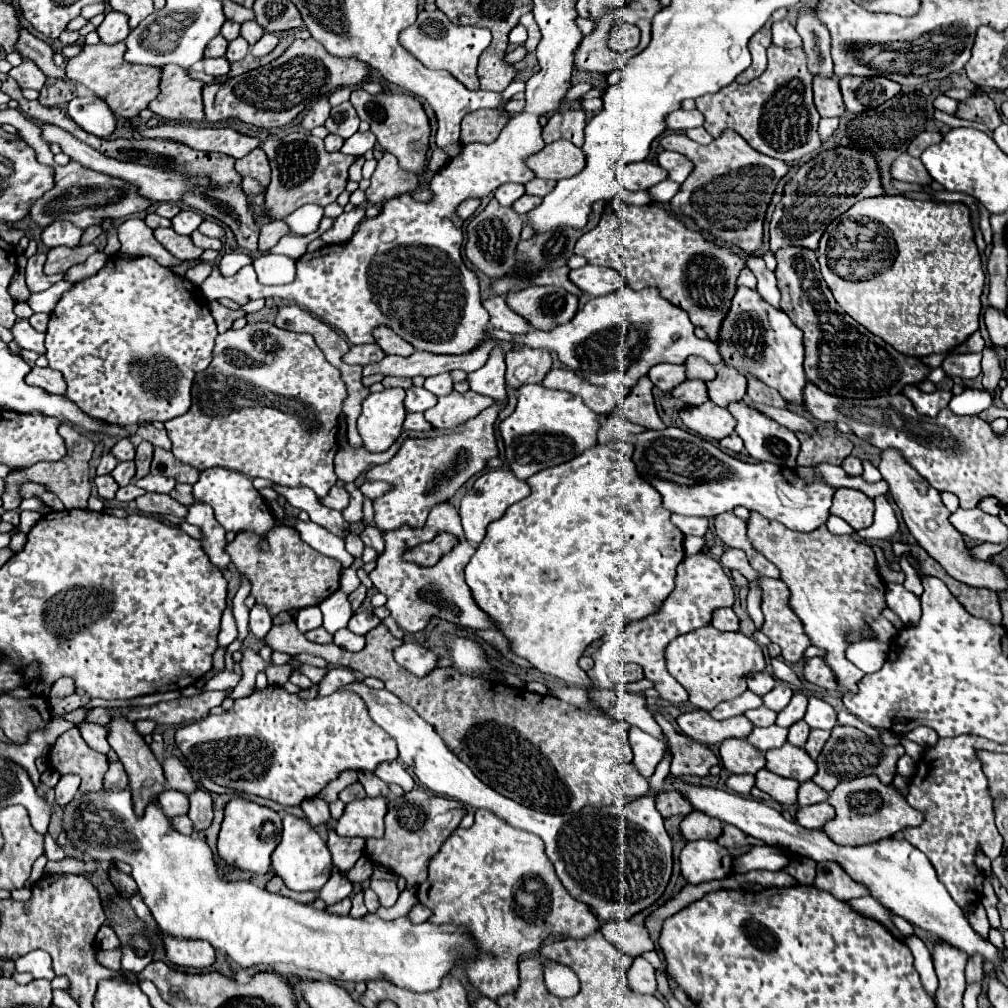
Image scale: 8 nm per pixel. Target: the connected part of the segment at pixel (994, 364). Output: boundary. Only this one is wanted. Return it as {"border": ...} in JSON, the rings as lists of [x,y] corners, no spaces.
{"border":[[[985,348],[981,364],[983,364],[983,388],[985,388],[985,392],[991,394],[991,398],[995,398],[995,388],[1001,380],[1001,372],[1003,372],[999,366],[999,358],[993,350]]]}

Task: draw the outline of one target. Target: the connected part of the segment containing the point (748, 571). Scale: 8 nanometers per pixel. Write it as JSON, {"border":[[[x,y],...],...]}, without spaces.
{"border":[[[727,548],[721,556],[721,564],[729,570],[737,570],[741,572],[749,582],[753,582],[755,578],[759,578],[759,574],[755,574],[755,570],[749,566],[747,556],[743,554],[743,550],[735,550],[735,548]]]}

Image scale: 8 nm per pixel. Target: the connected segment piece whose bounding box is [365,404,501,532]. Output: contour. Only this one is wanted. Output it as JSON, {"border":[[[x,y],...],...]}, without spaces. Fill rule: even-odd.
{"border":[[[493,404],[483,414],[469,422],[455,426],[451,434],[435,438],[405,438],[397,454],[379,466],[365,472],[367,482],[389,482],[391,490],[373,500],[373,522],[381,532],[397,530],[401,526],[423,528],[427,514],[439,502],[447,502],[471,476],[487,466],[487,460],[499,456],[493,424],[501,406]]]}

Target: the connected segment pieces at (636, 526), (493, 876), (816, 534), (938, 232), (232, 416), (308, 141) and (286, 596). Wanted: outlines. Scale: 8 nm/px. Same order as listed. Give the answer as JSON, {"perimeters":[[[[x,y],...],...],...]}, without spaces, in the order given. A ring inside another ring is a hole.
{"perimeters":[[[[613,442],[613,444],[607,444],[607,446],[593,446],[593,448],[585,450],[583,454],[579,454],[577,458],[573,458],[569,462],[563,462],[559,466],[541,470],[539,474],[533,474],[527,480],[527,484],[531,488],[531,494],[527,498],[523,498],[521,502],[515,502],[503,514],[503,518],[489,524],[487,536],[477,546],[475,554],[471,556],[469,564],[465,566],[465,580],[471,588],[473,598],[477,600],[477,604],[499,624],[501,632],[511,640],[511,648],[517,656],[527,658],[537,670],[541,670],[545,674],[551,674],[555,678],[561,678],[571,686],[581,686],[581,688],[593,690],[589,676],[585,672],[581,672],[581,668],[577,666],[577,660],[579,660],[581,652],[593,640],[601,638],[605,634],[605,628],[617,626],[617,628],[623,630],[623,626],[627,626],[627,622],[645,618],[649,612],[657,610],[657,606],[663,602],[663,598],[667,598],[667,594],[673,590],[675,568],[685,556],[683,534],[679,534],[679,530],[675,530],[675,526],[671,524],[671,520],[669,520],[671,514],[669,514],[669,510],[665,510],[661,506],[659,492],[649,482],[643,482],[643,478],[639,478],[639,474],[635,470],[635,466],[631,466],[631,444],[627,444],[627,442]]],[[[477,810],[471,828],[457,828],[447,838],[445,846],[441,846],[437,852],[437,858],[431,858],[429,878],[417,888],[417,898],[433,912],[427,922],[435,926],[463,926],[475,938],[473,944],[479,948],[479,952],[471,958],[463,958],[463,962],[457,962],[457,966],[463,968],[467,980],[491,1000],[499,1000],[501,996],[513,994],[519,988],[519,958],[529,950],[537,950],[545,938],[555,934],[581,940],[599,928],[597,916],[583,902],[571,898],[557,878],[553,864],[545,856],[543,840],[523,830],[515,830],[513,826],[505,826],[505,822],[495,818],[489,810]]],[[[751,512],[747,518],[747,538],[759,554],[779,568],[781,580],[791,592],[789,606],[803,622],[811,644],[825,650],[823,660],[833,670],[841,690],[855,694],[857,682],[865,672],[845,658],[845,650],[853,644],[849,636],[871,630],[865,618],[879,618],[887,608],[887,586],[875,568],[877,558],[871,546],[857,542],[853,536],[835,536],[827,526],[819,526],[809,534],[795,532],[775,520],[763,518],[759,512]]],[[[875,196],[875,198],[859,200],[847,212],[843,212],[839,218],[835,218],[827,226],[827,230],[825,230],[825,234],[823,234],[821,242],[819,242],[817,254],[819,254],[823,280],[827,282],[829,290],[833,292],[839,306],[853,320],[857,320],[869,332],[883,338],[887,344],[891,344],[901,354],[923,358],[923,356],[929,356],[933,352],[951,350],[953,346],[965,342],[979,328],[979,312],[981,312],[981,300],[979,298],[981,298],[981,292],[983,292],[983,286],[985,286],[985,274],[983,274],[983,268],[981,268],[981,258],[979,258],[979,250],[975,246],[973,236],[975,236],[975,230],[973,230],[973,222],[971,222],[971,210],[963,202],[933,202],[933,200],[913,200],[913,198],[905,198],[905,196]],[[833,266],[853,266],[853,278],[855,280],[841,278],[833,270]]],[[[257,322],[241,330],[219,334],[213,348],[213,360],[207,370],[199,372],[191,390],[193,404],[187,414],[165,424],[173,442],[173,456],[197,468],[221,466],[251,478],[267,478],[279,486],[307,486],[317,498],[329,494],[337,482],[333,458],[337,454],[337,416],[347,398],[347,388],[315,340],[309,334],[281,330],[275,324]]],[[[291,132],[279,138],[267,138],[261,144],[263,152],[271,162],[271,184],[267,188],[265,212],[269,222],[261,226],[259,234],[259,252],[267,252],[273,248],[281,236],[289,234],[289,226],[283,222],[295,208],[303,204],[317,204],[327,206],[337,200],[337,196],[345,190],[347,184],[347,170],[355,162],[355,156],[347,156],[341,152],[327,152],[321,138],[315,138],[307,132]]],[[[277,526],[271,530],[271,550],[263,554],[255,550],[255,538],[251,534],[237,534],[225,550],[235,568],[245,574],[251,582],[251,596],[257,604],[263,604],[271,616],[283,610],[301,610],[317,606],[339,588],[341,564],[329,556],[323,556],[307,542],[301,540],[299,532],[291,526]]]]}

